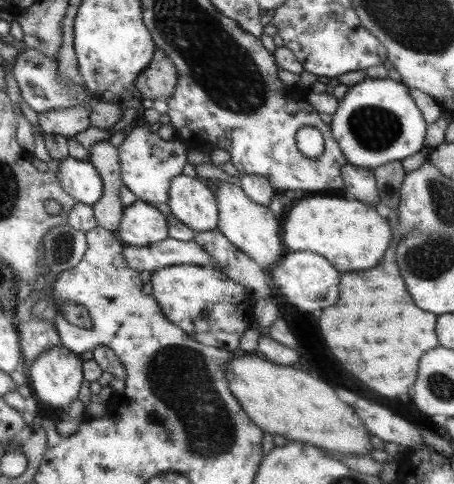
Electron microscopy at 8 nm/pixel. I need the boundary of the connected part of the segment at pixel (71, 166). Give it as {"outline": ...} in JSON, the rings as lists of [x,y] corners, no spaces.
{"outline":[[[66,157],[59,161],[55,175],[64,192],[77,203],[91,207],[98,202],[103,182],[88,160]]]}

